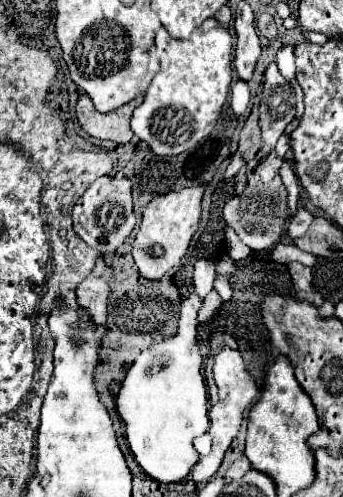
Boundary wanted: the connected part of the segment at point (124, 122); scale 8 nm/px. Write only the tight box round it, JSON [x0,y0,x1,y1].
[82,95,144,143]

